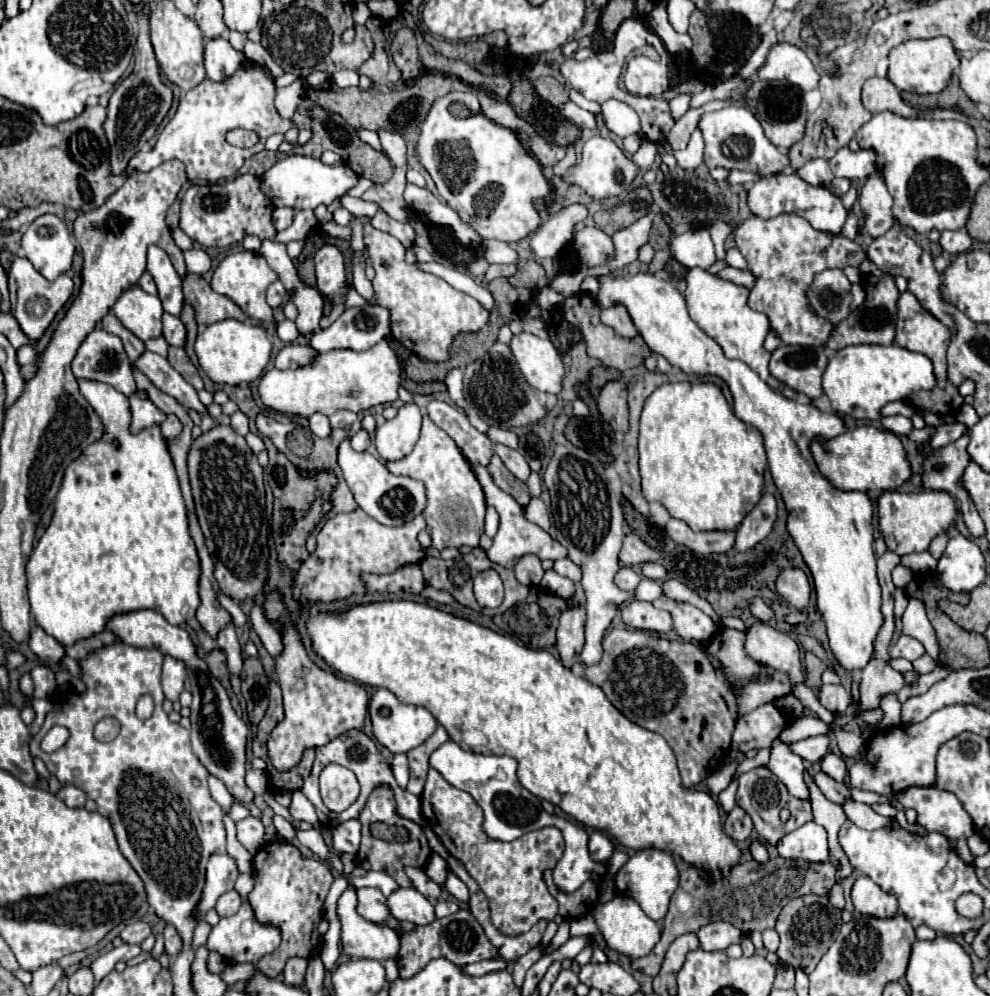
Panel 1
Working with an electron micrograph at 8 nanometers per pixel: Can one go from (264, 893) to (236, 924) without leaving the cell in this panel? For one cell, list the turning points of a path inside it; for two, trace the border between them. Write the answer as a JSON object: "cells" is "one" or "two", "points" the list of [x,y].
{"cells":"two","points":[[248,900],[251,904],[251,907],[253,907],[255,917],[257,917],[259,921],[265,922],[266,924],[276,925],[281,930],[281,934]]}

